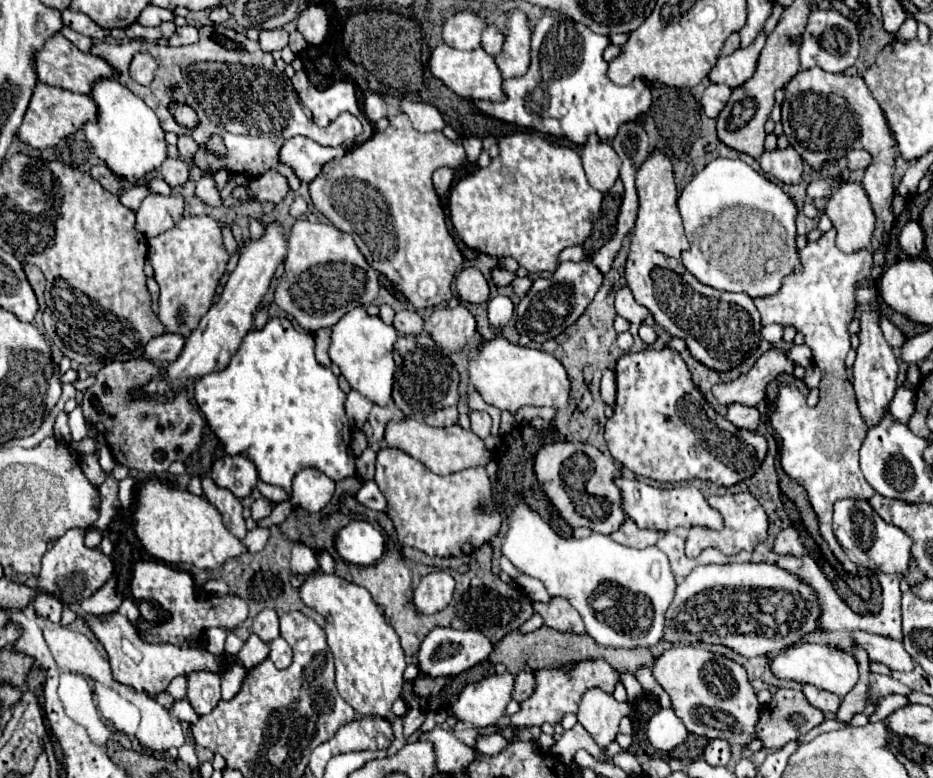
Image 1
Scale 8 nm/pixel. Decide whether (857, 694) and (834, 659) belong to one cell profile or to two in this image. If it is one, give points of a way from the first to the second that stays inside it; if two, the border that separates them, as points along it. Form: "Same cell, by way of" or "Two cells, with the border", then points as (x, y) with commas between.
Two cells, with the border (841, 699), (852, 690), (859, 680), (859, 666), (851, 651)

